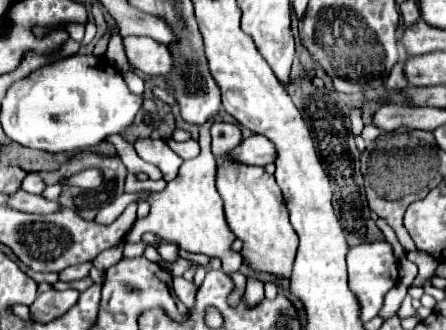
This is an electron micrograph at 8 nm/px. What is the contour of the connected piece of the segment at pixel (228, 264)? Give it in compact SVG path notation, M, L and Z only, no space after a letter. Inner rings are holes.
M214 119L207 121L207 125L201 127L199 145L201 153L199 157L185 161L179 169L179 175L167 183L167 187L159 193L153 193L149 199L151 211L145 219L135 221L135 227L127 233L129 243L137 243L139 237L147 231L155 233L163 241L179 245L179 249L189 253L203 253L209 257L219 257L223 263L223 273L231 277L241 269L241 255L233 253L229 245L233 243L235 235L229 231L223 215L223 201L215 189L215 157L211 155L211 135L209 127Z

